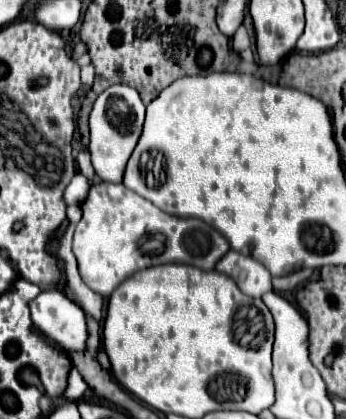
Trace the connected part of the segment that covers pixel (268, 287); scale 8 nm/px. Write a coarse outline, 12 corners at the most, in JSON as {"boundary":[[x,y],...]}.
{"boundary":[[226,253],[216,271],[250,297],[272,291],[272,275],[256,259]]}

